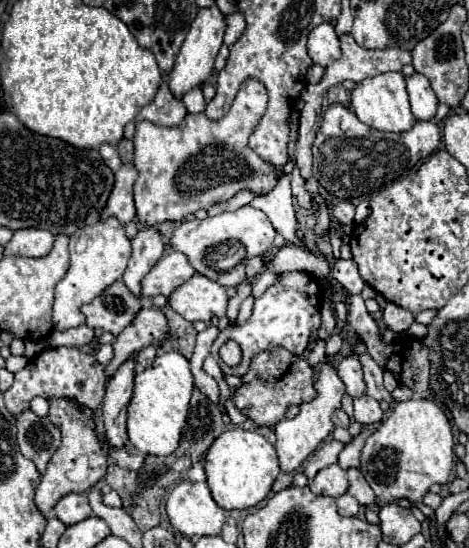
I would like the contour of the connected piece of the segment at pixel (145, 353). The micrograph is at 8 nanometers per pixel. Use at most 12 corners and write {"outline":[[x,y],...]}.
{"outline":[[154,345],[134,355],[136,371],[146,369],[156,357]]}

